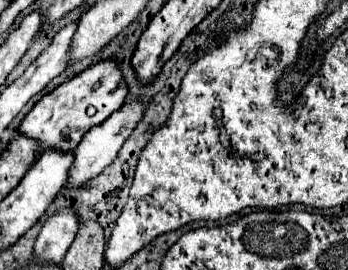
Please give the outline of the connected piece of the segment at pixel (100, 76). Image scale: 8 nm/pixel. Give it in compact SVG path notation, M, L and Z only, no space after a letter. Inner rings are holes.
M105 58L101 62L91 64L87 70L79 72L77 76L69 78L67 82L59 84L55 90L41 96L41 100L33 106L33 110L25 116L19 126L19 132L39 140L39 152L45 148L59 148L59 150L75 150L81 142L83 134L101 124L109 114L121 108L129 88L123 80L121 64L115 58Z

